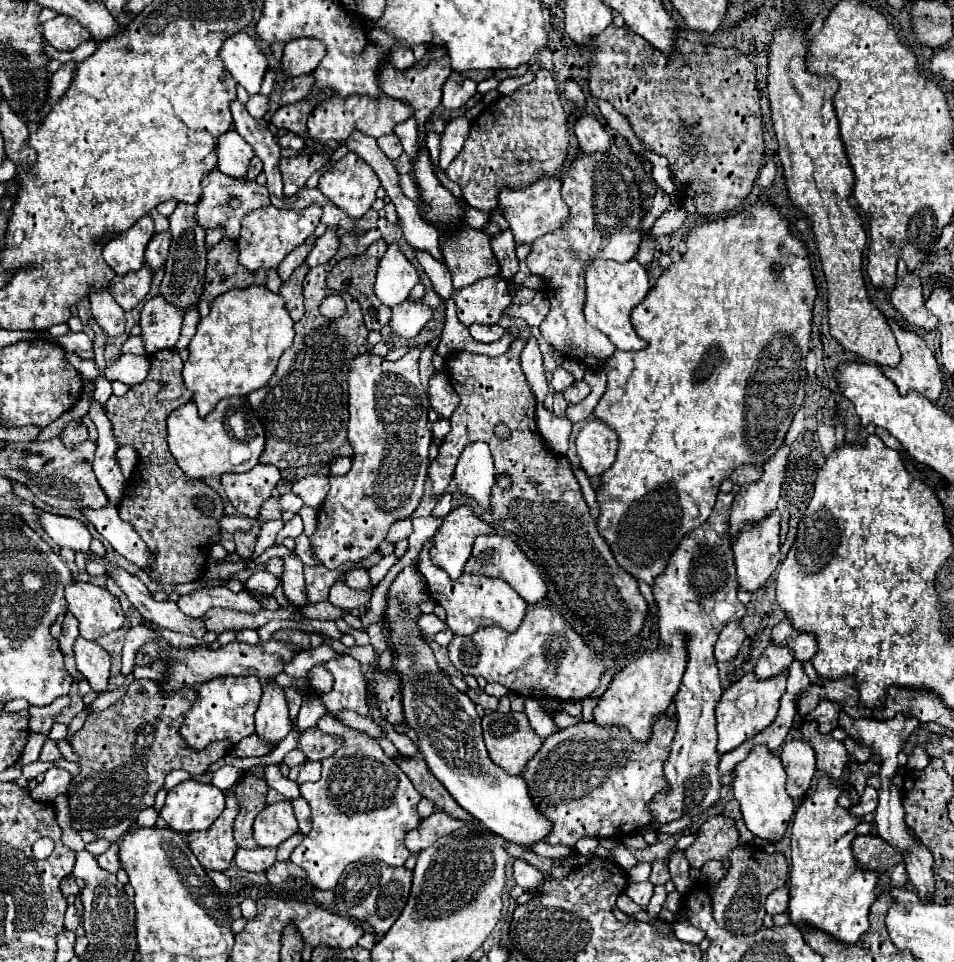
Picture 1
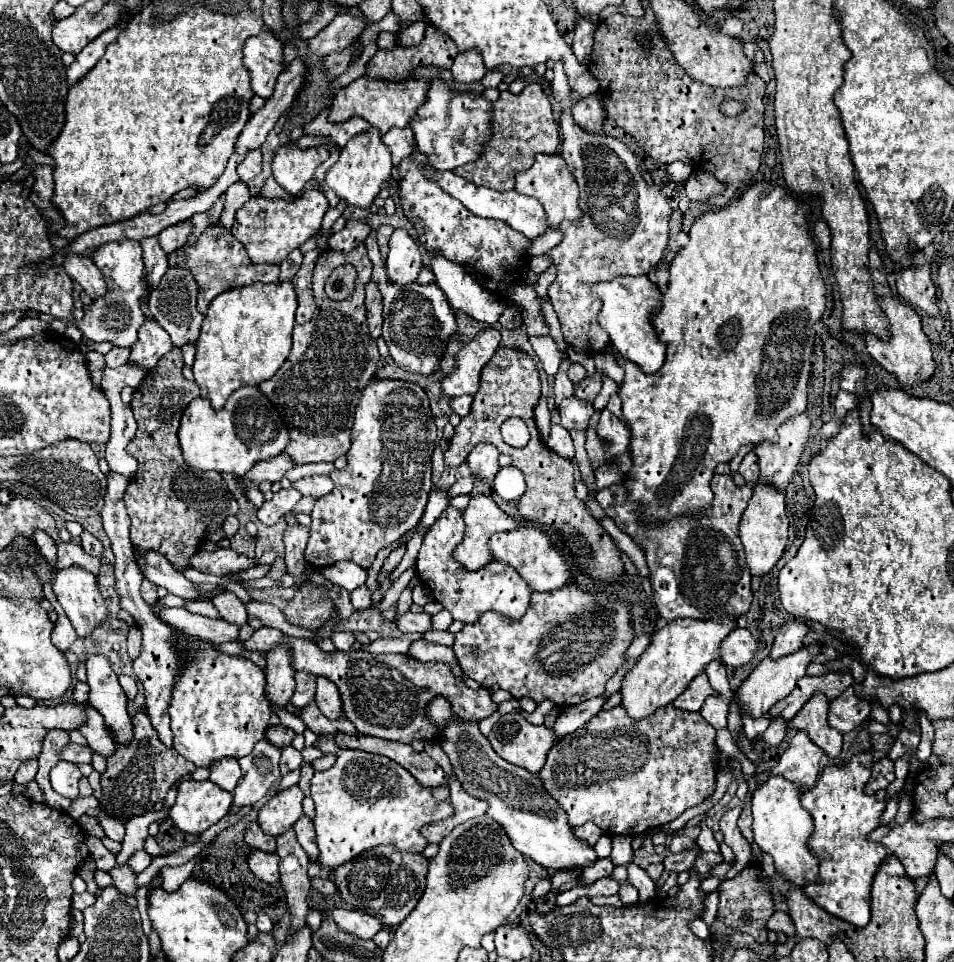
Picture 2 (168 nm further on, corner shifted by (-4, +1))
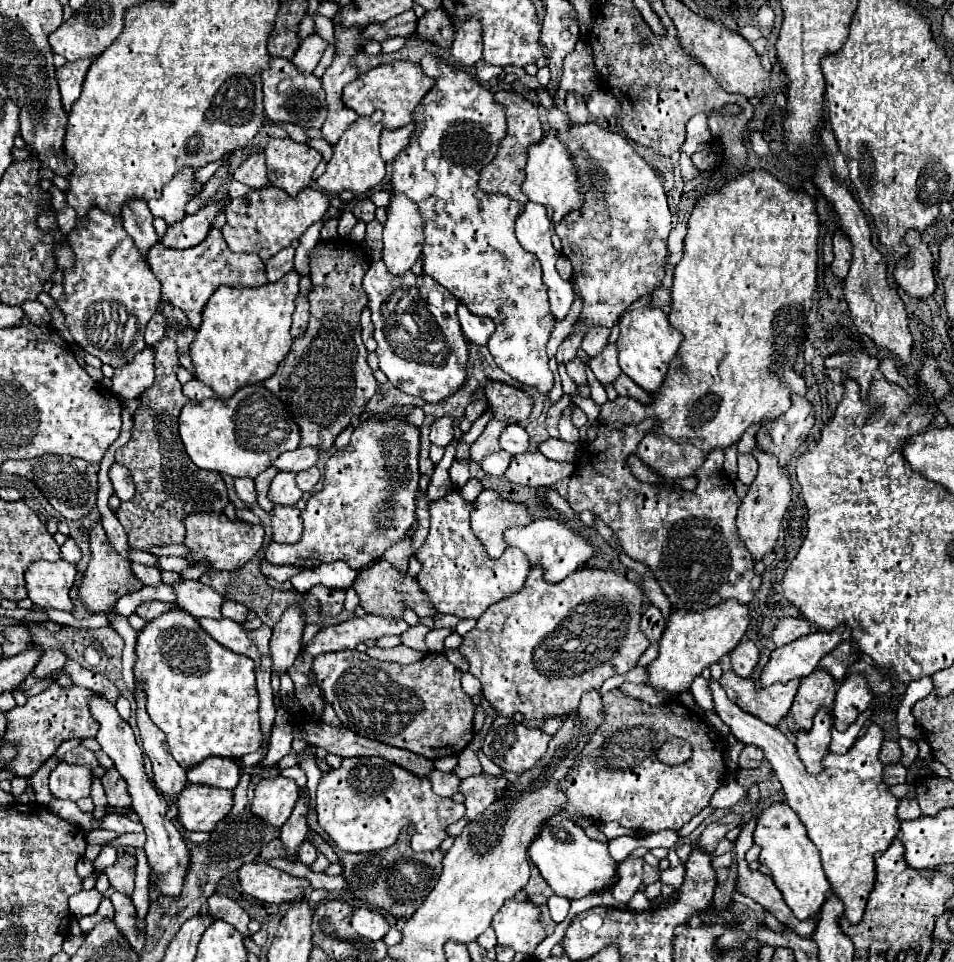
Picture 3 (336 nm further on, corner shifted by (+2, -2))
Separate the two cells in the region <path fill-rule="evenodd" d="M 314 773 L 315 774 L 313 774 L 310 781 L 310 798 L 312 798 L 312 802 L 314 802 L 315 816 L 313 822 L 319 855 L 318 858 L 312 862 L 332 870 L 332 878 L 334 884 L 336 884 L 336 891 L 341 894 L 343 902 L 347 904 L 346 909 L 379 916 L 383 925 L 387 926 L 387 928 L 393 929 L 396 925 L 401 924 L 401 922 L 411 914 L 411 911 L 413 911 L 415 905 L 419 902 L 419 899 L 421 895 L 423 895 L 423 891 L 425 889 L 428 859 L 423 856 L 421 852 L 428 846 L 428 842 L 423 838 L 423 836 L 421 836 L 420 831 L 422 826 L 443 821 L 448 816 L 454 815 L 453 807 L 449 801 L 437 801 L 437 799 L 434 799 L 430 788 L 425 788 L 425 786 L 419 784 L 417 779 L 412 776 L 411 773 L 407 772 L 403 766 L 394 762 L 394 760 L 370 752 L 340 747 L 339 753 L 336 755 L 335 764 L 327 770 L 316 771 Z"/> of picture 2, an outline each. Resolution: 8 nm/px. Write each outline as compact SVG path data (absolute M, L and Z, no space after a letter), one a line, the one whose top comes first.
M340 747L335 764L327 770L314 773L310 781L310 798L314 802L313 822L319 855L312 862L332 872L348 860L354 860L359 853L381 845L392 846L399 852L421 853L428 846L427 840L420 833L422 826L443 821L454 815L449 801L434 799L430 788L419 784L403 766L385 756Z
M381 845L359 853L354 860L333 871L336 891L341 894L346 909L379 916L383 925L393 929L401 924L419 902L426 885L428 859L422 853L399 852Z

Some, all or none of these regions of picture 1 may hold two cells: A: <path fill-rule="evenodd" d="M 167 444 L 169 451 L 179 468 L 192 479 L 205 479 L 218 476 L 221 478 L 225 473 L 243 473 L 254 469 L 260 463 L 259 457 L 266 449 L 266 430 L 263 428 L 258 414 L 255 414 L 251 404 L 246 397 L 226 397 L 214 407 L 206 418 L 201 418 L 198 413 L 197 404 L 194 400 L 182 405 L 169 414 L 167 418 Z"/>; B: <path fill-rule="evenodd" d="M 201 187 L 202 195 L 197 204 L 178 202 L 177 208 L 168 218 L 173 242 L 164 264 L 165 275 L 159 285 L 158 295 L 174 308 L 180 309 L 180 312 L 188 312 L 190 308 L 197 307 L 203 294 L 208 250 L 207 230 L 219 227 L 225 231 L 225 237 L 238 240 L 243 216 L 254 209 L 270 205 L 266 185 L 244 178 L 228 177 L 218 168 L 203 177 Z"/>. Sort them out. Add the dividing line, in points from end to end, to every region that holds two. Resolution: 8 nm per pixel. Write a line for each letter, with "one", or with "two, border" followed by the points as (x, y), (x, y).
A: one
B: two, border (196, 204), (196, 220), (206, 230)

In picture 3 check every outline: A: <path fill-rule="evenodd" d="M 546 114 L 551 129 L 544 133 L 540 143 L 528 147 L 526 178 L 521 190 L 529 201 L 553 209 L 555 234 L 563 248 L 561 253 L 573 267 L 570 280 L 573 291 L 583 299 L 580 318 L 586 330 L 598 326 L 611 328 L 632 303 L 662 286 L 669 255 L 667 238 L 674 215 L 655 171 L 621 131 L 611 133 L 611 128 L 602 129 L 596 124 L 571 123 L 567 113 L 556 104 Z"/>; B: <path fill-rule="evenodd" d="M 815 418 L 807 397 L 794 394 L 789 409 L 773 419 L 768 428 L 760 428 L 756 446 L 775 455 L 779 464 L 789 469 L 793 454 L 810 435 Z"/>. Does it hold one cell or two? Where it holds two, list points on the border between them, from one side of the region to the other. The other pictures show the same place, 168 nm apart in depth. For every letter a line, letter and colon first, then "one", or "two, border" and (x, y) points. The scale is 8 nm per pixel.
A: two, border (551, 127), (571, 155), (583, 196), (582, 204), (555, 224)
B: one

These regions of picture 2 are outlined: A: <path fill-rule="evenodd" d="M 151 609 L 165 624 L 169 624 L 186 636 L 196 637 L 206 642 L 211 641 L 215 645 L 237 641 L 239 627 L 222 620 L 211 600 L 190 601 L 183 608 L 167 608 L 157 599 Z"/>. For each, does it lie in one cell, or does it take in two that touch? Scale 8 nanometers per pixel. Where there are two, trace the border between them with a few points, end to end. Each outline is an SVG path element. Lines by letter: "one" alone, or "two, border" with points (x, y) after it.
A: two, border (184, 607), (194, 613), (220, 619)

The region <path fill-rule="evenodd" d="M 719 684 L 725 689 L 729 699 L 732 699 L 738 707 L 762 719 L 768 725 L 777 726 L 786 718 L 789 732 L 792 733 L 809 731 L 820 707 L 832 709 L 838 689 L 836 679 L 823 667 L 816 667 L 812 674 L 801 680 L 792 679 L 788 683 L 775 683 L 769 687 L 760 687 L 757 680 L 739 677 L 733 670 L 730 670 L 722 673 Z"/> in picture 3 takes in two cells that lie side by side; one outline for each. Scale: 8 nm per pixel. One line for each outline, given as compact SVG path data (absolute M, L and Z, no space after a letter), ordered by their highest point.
M816 667L812 674L801 678L786 716L789 732L809 731L820 707L832 709L837 689L836 679L823 667Z
M733 670L723 672L719 681L738 707L775 726L786 718L800 683L801 680L792 679L788 683L760 687L757 680L739 677Z

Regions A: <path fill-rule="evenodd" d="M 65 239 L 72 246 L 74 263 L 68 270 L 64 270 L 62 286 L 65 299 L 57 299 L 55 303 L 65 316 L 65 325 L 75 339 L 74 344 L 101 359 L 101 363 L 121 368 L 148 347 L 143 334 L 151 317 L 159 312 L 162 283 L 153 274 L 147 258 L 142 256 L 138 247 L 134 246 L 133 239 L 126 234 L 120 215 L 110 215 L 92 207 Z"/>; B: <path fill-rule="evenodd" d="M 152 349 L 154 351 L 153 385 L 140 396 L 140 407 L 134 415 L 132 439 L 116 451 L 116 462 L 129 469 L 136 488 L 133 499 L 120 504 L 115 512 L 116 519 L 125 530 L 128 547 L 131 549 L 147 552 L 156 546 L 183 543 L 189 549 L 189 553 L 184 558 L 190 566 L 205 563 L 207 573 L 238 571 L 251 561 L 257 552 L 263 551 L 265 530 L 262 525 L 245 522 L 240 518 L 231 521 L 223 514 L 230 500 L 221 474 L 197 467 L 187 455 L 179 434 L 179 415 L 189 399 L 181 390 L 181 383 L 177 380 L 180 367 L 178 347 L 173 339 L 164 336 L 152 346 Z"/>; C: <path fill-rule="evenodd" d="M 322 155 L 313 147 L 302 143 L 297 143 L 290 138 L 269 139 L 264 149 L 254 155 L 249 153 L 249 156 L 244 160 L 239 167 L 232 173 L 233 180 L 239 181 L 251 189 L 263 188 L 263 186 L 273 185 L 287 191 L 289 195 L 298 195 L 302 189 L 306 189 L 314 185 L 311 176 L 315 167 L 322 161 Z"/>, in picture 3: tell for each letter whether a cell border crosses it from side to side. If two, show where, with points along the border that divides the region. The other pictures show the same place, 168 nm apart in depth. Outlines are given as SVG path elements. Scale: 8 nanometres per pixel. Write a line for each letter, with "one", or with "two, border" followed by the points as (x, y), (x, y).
A: one
B: two, border (222, 512), (190, 513), (183, 520), (185, 529), (183, 542)
C: two, border (262, 152), (265, 167), (269, 182)

